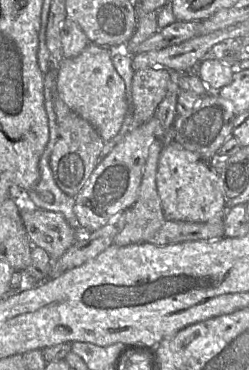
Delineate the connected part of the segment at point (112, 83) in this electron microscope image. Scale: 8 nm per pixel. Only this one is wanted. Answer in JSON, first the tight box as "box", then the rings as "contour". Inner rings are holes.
{"box":[56,43,129,142],"contour":[[[89,43],[78,56],[63,59],[56,73],[57,95],[71,110],[90,122],[105,142],[119,133],[125,115],[129,111],[125,82],[116,71],[112,58],[110,48]]]}

